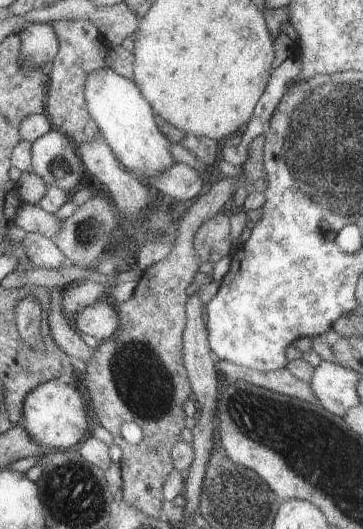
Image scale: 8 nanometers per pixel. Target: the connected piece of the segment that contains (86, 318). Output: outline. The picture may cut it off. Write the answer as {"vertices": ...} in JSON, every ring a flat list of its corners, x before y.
{"vertices":[[104,298,89,304,77,313,73,326,81,334,92,335,100,342,109,339,120,326,115,303]]}

